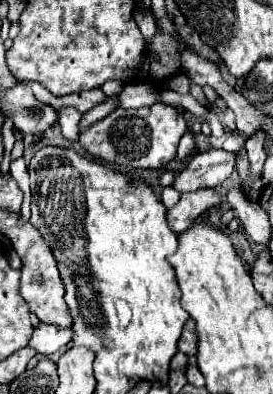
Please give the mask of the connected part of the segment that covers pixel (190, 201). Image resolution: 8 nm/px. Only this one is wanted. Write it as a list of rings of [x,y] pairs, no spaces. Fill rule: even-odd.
[[[212,188],[182,194],[180,202],[168,210],[168,224],[174,232],[184,232],[202,214],[206,214],[212,208],[218,208],[222,202],[224,202],[224,196]]]

